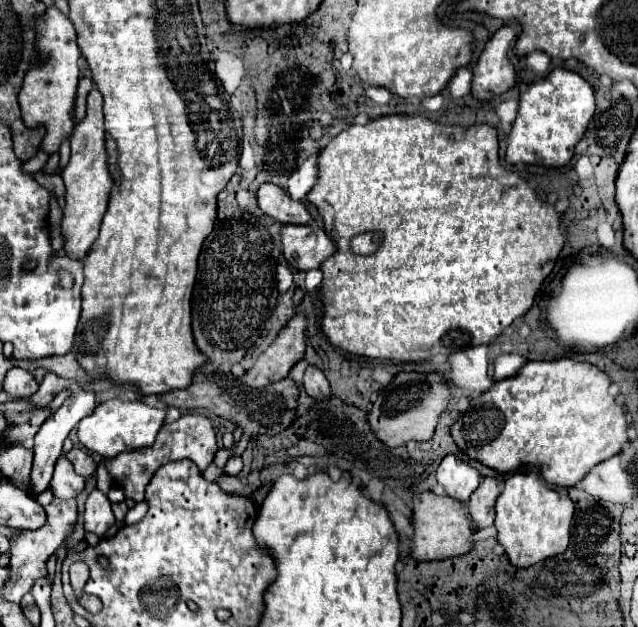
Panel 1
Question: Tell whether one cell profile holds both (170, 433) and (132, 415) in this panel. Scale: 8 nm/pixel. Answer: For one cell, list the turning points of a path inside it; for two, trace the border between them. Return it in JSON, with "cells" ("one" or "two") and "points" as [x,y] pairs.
{"cells":"two","points":[[108,459],[116,458],[119,454],[128,452],[130,449],[143,449],[144,447],[153,446],[159,430],[164,425]]}

